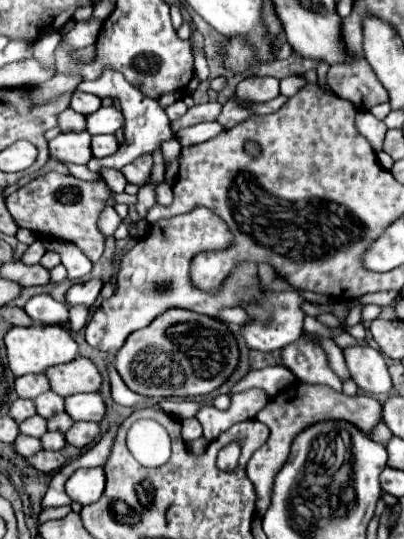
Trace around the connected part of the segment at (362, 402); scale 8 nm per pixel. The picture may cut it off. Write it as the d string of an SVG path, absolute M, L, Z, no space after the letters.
M295 383L289 389L277 393L275 397L271 397L271 401L257 413L255 417L257 421L265 423L271 431L265 447L261 447L259 451L255 451L255 455L249 459L245 471L247 477L253 481L253 485L257 487L257 515L265 515L265 511L271 505L271 489L273 489L273 479L277 475L277 471L283 467L283 463L289 457L291 451L291 443L293 439L307 427L321 423L321 421L347 421L351 425L355 425L359 431L369 433L377 421L381 419L381 405L365 395L357 395L357 397L349 397L345 393L337 393L327 385L309 385L309 383Z

